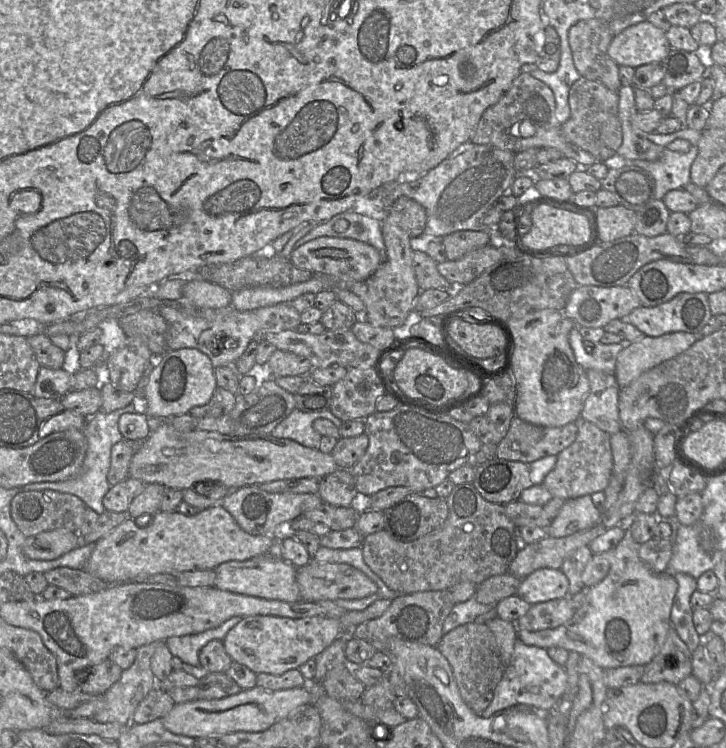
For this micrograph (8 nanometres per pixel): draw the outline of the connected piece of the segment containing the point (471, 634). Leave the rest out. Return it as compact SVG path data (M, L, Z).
M467 623L445 633L438 649L452 667L460 695L469 706L483 694L494 691L505 670L496 637L486 624Z

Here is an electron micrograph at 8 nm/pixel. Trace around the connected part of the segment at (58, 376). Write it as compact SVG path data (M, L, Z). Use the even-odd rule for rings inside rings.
M40 367L32 395L37 398L61 399L72 390L72 376L62 369Z

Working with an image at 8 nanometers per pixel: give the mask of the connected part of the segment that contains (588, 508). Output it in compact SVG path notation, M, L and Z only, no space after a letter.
M590 495L569 499L551 521L547 534L555 538L570 536L592 527L600 518L601 512L594 505Z

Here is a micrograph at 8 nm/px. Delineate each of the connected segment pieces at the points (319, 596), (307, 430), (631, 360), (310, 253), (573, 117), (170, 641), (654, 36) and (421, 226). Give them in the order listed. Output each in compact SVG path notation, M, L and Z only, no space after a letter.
M312 560L305 566L296 567L296 580L300 588L301 602L361 599L378 591L378 586L361 570L345 563L318 563Z
M295 408L272 430L271 435L276 438L294 440L309 448L319 449L322 435L315 430L314 422L321 418L330 420L337 428L343 423L331 410L308 413Z
M673 332L625 343L617 356L614 372L620 389L631 384L642 373L681 354L695 342L694 333Z
M321 236L310 240L301 246L294 248L289 260L298 268L309 270L314 275L324 275L333 278L340 284L351 284L352 282L363 281L371 276L383 261L383 254L374 246L351 238L338 238Z
M581 77L571 86L568 102L570 117L562 124L563 135L570 142L593 155L599 162L608 164L610 168L611 162L617 162L617 151L623 141L618 116L618 92L613 92L601 83Z
M234 616L217 628L199 634L172 636L166 639L166 644L173 656L179 657L183 663L200 666L199 653L212 640L223 641L227 633L237 625L242 617Z
M644 21L615 35L607 52L618 66L637 68L651 63L660 64L671 49L665 32Z
M400 196L396 199L389 207L388 216L411 238L424 232L427 220L425 208L411 198Z

